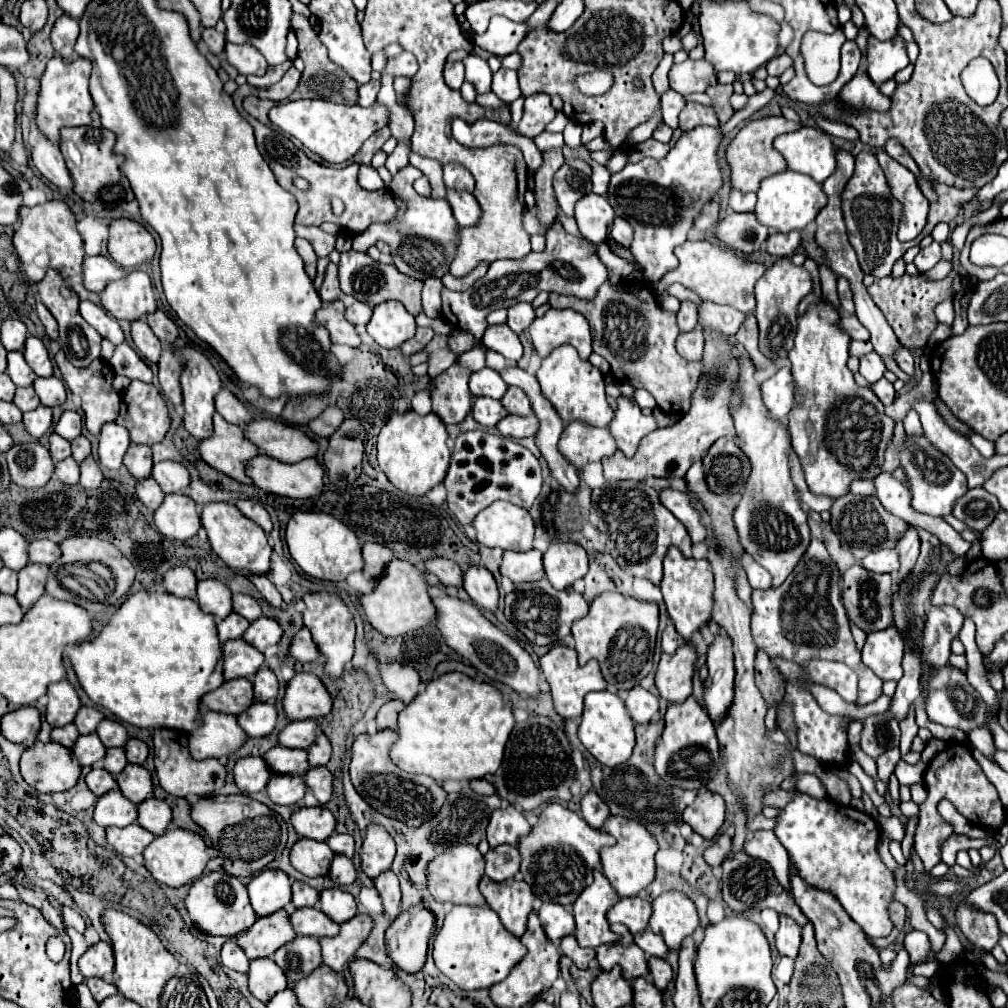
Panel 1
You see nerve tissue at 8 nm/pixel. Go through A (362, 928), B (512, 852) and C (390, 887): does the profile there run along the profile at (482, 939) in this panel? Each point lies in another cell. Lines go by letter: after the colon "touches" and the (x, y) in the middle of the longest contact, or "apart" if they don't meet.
A: apart
B: apart
C: apart

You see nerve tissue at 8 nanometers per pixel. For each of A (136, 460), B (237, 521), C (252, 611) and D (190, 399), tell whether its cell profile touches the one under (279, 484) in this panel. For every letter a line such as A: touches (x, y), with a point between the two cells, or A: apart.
A: apart
B: apart
C: apart
D: apart

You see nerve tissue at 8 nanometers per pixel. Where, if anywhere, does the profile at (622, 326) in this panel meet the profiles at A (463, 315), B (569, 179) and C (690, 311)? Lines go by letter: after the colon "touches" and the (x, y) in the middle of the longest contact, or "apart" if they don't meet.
A: touches (577, 296)
B: apart
C: touches (677, 323)

